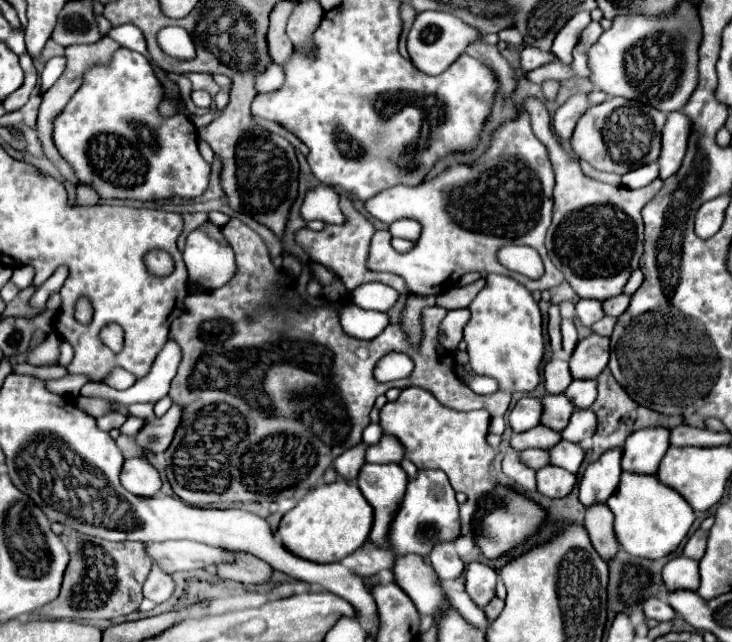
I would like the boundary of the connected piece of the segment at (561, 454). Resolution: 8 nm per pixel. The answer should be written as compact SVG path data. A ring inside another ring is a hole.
M560 440L560 444L556 444L554 448L548 450L548 454L550 454L552 466L560 466L572 474L578 472L580 462L584 460L584 450L578 444L572 444L566 440Z

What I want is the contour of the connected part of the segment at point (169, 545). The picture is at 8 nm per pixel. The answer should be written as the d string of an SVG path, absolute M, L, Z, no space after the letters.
M168 540L160 544L152 542L152 544L146 544L146 552L150 560L168 574L178 570L208 568L218 562L232 560L232 552L222 548L212 548L192 540Z

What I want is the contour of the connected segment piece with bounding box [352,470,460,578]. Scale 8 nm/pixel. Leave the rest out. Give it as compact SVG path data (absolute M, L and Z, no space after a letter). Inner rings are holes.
M418 470L418 476L408 482L406 496L400 504L400 510L396 518L390 524L390 530L386 534L388 548L378 548L372 540L368 540L368 546L364 552L372 558L368 566L356 566L352 568L352 574L360 578L370 578L378 574L380 570L390 570L396 562L396 558L406 554L418 554L426 558L432 548L440 542L452 542L460 538L460 516L458 516L458 502L454 498L454 490L442 470Z

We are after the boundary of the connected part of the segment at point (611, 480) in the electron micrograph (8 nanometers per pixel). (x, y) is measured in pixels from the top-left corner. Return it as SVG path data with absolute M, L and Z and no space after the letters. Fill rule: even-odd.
M620 448L604 452L594 464L586 468L578 484L578 500L590 508L592 504L604 504L618 486L620 480Z

